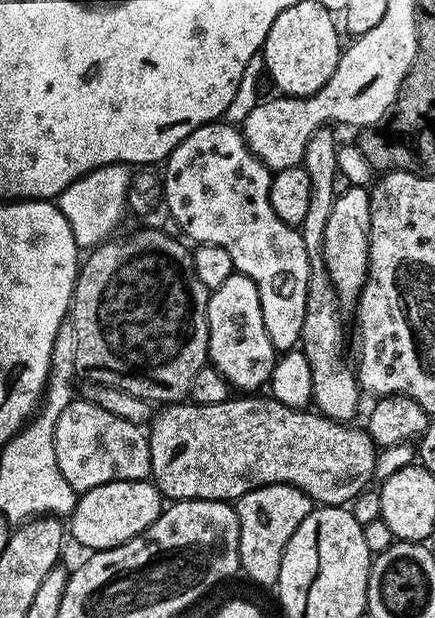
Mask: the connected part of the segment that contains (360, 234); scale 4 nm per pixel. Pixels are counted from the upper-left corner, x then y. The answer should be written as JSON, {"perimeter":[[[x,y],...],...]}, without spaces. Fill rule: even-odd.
{"perimeter":[[[350,185],[347,193],[338,195],[335,205],[331,205],[331,217],[327,217],[327,229],[323,229],[323,249],[321,256],[337,298],[355,301],[361,296],[369,268],[369,230],[371,229],[371,209],[369,208],[369,187]]]}

